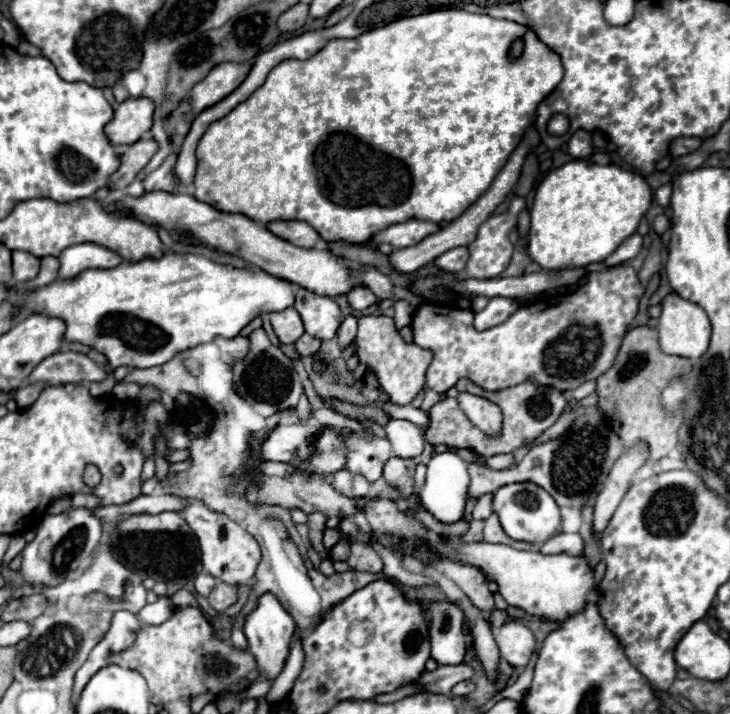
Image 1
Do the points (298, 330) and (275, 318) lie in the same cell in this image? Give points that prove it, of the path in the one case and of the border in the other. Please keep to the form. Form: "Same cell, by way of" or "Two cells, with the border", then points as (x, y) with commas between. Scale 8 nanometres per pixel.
Same cell, by way of (287, 327)

